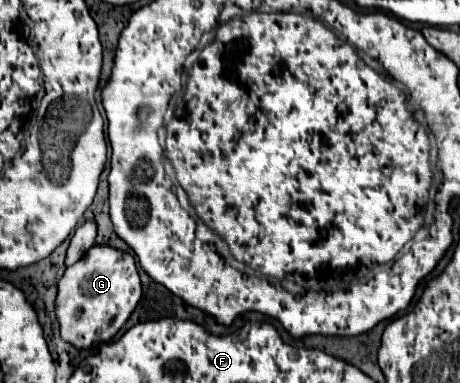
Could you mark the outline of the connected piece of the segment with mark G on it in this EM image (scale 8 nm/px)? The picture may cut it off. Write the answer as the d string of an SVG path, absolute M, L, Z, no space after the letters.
M107 244L91 246L79 262L65 270L59 280L55 308L63 340L77 348L91 348L95 344L109 342L123 328L141 300L141 294L141 276L133 254L121 252Z

